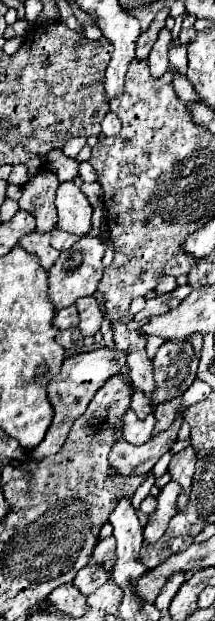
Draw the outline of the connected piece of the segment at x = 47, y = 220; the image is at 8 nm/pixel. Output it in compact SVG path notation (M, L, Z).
M42 170L28 184L24 184L24 194L18 200L18 206L36 218L36 228L40 232L52 232L56 228L56 188L56 174L50 170Z

